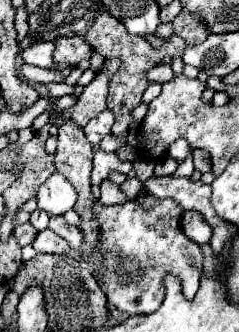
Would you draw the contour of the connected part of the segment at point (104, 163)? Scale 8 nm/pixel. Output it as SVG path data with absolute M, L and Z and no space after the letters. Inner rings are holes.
M96 150L96 154L94 154L94 170L92 170L92 184L100 184L102 180L106 180L110 170L130 172L132 168L134 168L134 162L122 162L122 160L118 160L118 156L114 152Z

